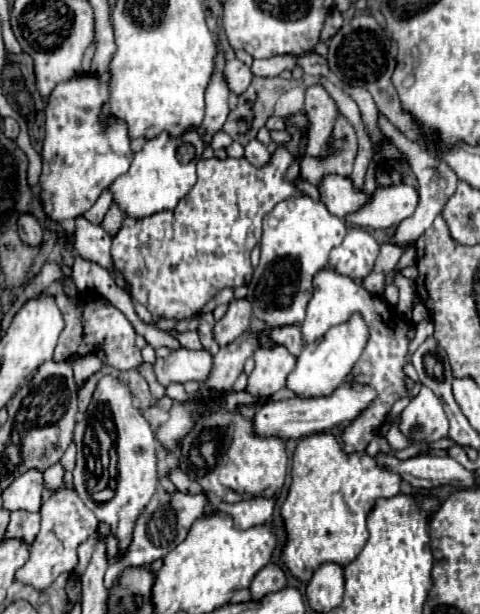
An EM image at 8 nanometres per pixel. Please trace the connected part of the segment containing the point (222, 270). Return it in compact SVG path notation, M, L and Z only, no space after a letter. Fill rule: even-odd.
M279 146L273 152L271 164L265 168L253 168L245 158L211 158L211 160L199 160L197 162L197 184L191 188L191 192L177 204L173 210L163 210L145 218L127 218L121 232L113 238L111 256L115 262L115 268L127 278L129 294L135 302L141 302L153 316L163 318L191 318L195 316L203 304L213 298L223 288L239 288L251 280L253 268L249 262L251 248L261 240L261 222L263 216L267 216L275 204L281 200L287 200L289 196L299 194L293 182L285 182L283 174L293 162L293 154L287 152L285 146ZM247 220L247 234L243 242L237 242L233 238L233 228L237 222Z

